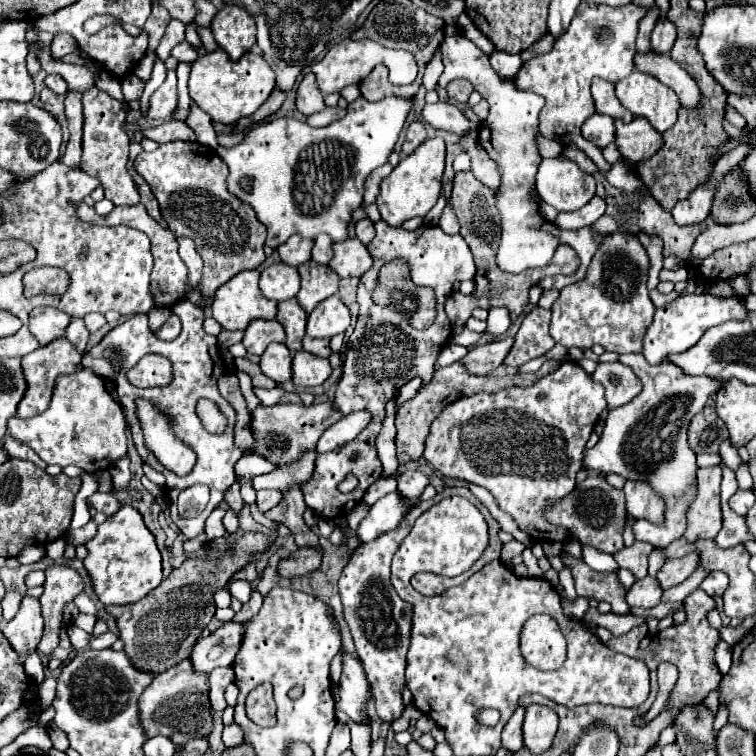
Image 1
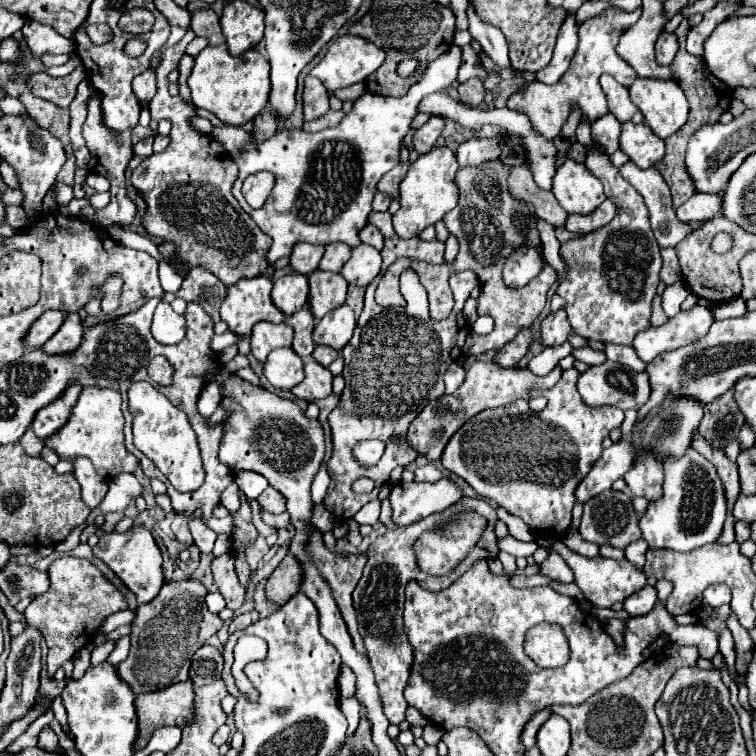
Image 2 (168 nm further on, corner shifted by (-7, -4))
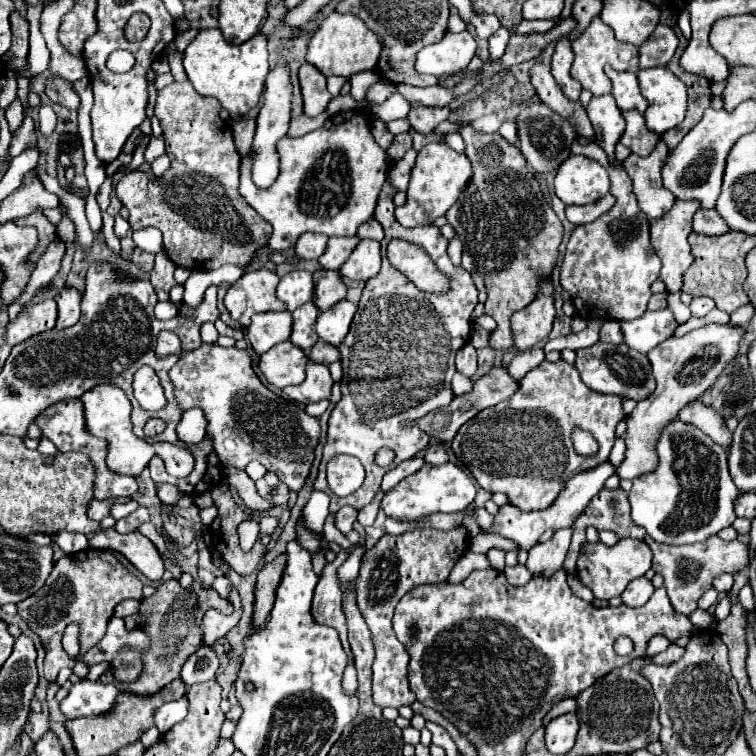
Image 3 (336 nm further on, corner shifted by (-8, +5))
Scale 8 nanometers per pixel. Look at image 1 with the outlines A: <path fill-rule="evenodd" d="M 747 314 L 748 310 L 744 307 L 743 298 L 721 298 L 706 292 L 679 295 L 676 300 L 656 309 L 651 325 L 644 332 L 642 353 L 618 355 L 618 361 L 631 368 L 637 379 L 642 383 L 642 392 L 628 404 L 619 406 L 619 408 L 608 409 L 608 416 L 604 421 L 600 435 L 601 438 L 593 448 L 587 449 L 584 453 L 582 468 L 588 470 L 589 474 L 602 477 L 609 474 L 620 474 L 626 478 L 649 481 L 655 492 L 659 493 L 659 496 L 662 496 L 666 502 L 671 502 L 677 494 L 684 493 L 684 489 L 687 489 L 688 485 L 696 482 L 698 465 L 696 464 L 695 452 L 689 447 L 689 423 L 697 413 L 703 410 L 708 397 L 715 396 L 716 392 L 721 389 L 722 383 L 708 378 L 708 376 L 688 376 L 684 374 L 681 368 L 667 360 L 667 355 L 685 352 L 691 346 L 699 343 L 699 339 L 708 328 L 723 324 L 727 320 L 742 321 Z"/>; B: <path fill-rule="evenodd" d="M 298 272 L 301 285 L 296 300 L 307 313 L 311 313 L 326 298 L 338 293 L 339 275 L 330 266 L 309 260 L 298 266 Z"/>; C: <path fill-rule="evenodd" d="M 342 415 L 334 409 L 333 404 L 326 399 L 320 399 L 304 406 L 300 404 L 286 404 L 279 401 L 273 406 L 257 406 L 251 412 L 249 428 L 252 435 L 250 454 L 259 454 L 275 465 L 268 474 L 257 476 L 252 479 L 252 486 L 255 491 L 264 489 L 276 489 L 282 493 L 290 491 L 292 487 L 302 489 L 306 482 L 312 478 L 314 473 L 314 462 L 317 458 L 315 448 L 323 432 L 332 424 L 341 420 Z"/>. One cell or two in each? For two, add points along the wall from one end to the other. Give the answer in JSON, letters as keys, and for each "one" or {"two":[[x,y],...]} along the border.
{"A":{"two":[[642,353],[643,357],[650,363],[666,360]]},"B":"one","C":{"two":[[314,450],[307,451],[297,461],[275,466]]}}

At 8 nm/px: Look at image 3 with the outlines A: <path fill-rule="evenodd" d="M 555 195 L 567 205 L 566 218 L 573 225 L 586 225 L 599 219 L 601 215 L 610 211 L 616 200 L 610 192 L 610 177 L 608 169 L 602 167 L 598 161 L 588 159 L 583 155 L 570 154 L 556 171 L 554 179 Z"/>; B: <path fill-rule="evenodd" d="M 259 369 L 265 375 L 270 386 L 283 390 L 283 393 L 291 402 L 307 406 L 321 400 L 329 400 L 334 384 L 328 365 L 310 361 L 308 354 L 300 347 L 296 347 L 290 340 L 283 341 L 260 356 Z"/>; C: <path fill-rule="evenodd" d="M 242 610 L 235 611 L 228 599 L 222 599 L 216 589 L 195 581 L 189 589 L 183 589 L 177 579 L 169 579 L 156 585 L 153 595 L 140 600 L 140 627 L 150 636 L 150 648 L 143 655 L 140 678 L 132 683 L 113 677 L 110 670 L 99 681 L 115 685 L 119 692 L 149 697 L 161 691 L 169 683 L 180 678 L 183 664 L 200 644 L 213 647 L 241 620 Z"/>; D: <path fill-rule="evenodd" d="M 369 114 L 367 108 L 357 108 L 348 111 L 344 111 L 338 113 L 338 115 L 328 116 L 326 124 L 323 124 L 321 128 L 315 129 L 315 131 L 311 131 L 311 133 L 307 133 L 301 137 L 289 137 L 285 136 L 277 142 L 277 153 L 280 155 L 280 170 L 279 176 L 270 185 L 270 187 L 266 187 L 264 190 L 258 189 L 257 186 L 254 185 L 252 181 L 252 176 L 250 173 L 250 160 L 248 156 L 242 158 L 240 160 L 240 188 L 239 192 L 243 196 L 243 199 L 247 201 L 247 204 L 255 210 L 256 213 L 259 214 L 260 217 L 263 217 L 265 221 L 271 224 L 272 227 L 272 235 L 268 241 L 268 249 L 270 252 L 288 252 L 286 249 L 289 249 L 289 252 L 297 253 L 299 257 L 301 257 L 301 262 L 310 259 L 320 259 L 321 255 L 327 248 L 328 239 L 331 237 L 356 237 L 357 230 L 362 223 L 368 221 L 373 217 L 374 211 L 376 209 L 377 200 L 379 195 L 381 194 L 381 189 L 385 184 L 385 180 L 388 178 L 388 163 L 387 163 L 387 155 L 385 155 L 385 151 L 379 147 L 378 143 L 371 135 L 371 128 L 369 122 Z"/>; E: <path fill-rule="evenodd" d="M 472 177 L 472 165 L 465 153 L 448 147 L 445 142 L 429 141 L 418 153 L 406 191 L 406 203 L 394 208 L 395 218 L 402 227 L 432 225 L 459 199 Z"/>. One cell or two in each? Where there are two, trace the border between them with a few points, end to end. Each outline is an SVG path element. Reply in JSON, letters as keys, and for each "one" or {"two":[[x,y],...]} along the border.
{"A":{"two":[[609,192],[593,202],[581,205],[570,204],[567,206]]},"B":{"two":[[310,361],[305,366],[305,378],[301,382],[284,386],[281,389]]},"C":{"two":[[233,609],[229,614],[225,614],[210,608],[204,614],[198,624],[202,643]]},"D":{"two":[[330,237],[324,233],[303,232],[295,241],[292,251]]},"E":"one"}

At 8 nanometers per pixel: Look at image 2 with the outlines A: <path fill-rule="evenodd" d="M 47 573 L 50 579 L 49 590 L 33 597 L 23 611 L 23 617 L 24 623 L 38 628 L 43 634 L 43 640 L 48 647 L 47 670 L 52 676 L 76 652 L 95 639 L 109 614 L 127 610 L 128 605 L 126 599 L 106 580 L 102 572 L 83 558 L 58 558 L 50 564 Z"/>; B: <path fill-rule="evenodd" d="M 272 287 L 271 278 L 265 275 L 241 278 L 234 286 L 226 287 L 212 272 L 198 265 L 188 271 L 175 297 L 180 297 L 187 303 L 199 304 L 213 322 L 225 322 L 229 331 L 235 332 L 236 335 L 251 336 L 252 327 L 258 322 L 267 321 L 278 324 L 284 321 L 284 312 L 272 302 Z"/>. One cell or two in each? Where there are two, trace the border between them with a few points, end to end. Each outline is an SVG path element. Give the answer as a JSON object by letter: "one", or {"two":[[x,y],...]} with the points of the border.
{"A":"one","B":{"two":[[227,287],[219,308],[221,320]]}}

